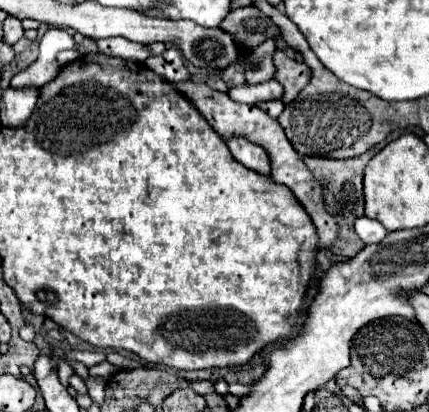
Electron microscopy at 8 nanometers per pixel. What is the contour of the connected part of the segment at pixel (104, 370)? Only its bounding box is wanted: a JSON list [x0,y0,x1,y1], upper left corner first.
[90,362,116,378]

